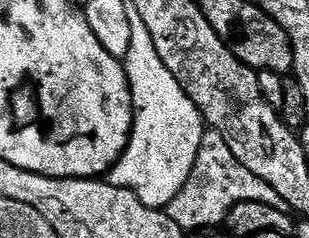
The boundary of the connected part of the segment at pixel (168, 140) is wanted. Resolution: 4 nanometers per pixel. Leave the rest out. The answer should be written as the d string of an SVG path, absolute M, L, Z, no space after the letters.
M132 20L129 24L129 48L122 67L131 90L133 122L125 152L111 166L106 180L114 187L132 191L145 207L162 210L190 178L206 125L202 114L160 60L148 28L140 21Z

